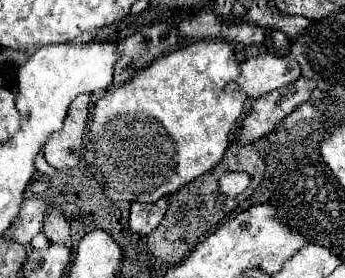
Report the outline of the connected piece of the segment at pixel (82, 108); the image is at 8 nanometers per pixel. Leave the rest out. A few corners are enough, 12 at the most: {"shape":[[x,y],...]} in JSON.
{"shape":[[90,94],[78,96],[44,146],[54,168],[82,160]]}

